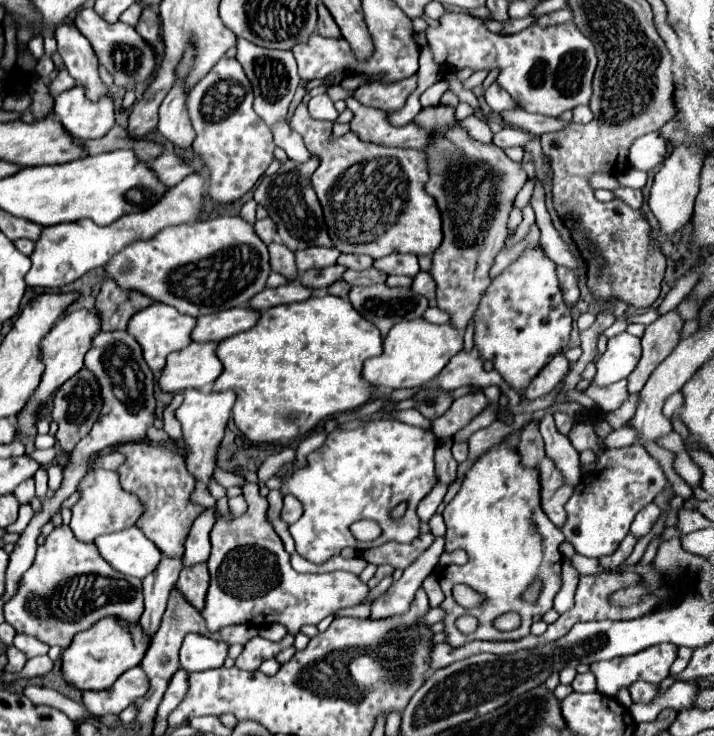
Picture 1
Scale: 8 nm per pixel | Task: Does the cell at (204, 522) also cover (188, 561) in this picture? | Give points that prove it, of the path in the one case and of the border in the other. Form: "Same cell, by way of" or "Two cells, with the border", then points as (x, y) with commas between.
Same cell, by way of (202, 542)

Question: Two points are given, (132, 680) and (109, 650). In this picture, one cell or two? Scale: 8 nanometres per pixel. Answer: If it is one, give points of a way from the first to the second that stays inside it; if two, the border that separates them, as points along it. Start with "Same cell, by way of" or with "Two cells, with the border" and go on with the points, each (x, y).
Two cells, with the border (81, 693), (85, 691), (107, 690), (112, 687), (112, 684), (116, 683), (116, 680), (121, 675), (124, 675), (124, 672), (140, 665)

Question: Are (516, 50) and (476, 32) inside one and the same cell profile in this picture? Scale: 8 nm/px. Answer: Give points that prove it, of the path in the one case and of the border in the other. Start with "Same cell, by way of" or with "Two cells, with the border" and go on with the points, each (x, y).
Same cell, by way of (513, 43)

